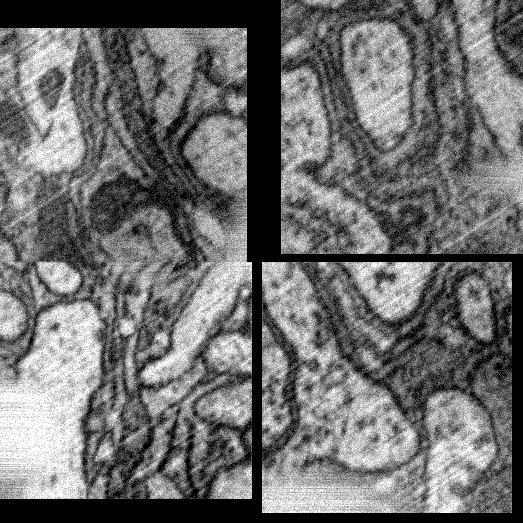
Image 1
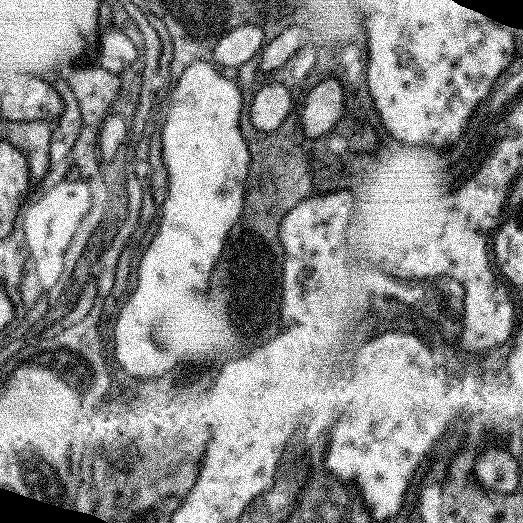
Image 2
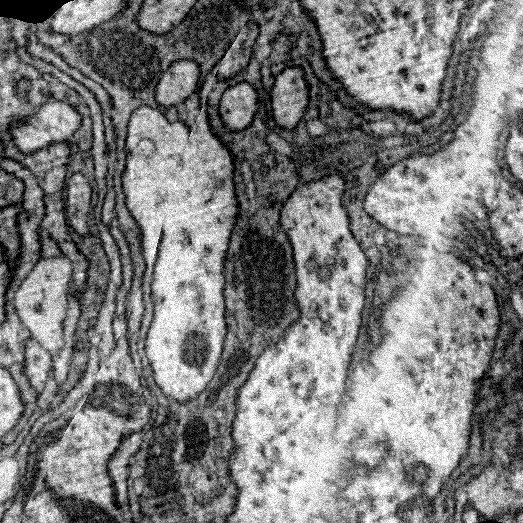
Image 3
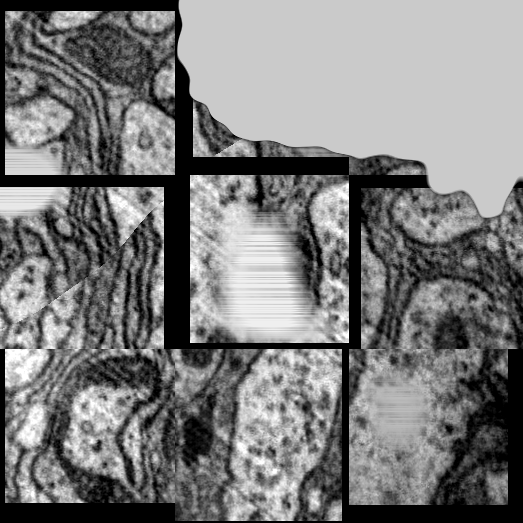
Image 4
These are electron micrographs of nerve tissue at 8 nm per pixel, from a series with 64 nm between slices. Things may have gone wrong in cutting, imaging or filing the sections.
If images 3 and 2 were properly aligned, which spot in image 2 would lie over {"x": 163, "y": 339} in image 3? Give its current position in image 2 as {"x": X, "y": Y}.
{"x": 132, "y": 318}

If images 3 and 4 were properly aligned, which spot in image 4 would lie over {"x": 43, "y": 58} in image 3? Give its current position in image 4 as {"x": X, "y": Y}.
{"x": 43, "y": 50}

